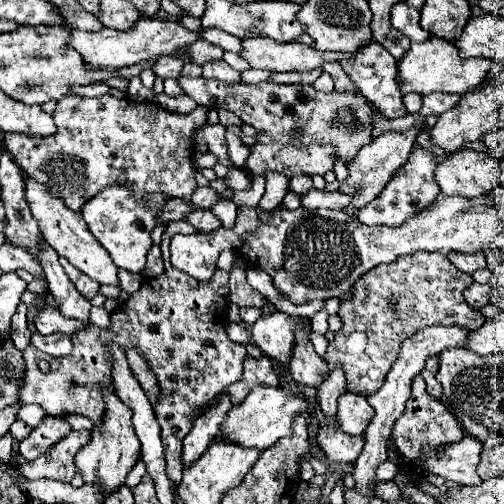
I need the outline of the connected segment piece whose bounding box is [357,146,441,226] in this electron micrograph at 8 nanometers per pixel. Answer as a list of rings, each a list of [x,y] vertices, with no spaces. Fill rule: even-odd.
[[[413,146],[413,152],[409,154],[407,164],[395,172],[395,176],[387,182],[387,188],[367,206],[357,214],[357,220],[369,226],[385,224],[385,226],[401,226],[409,216],[419,212],[421,208],[429,206],[437,194],[441,192],[437,182],[433,180],[433,170],[435,170],[435,156],[429,150],[423,150],[419,146]]]

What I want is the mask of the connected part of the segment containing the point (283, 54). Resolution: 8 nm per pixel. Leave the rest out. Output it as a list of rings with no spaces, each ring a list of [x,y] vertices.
[[[257,36],[241,40],[241,58],[249,62],[251,68],[267,68],[273,72],[291,72],[291,70],[313,70],[323,66],[323,62],[351,58],[355,54],[339,54],[339,52],[317,52],[311,46],[289,42],[277,44],[275,40]]]

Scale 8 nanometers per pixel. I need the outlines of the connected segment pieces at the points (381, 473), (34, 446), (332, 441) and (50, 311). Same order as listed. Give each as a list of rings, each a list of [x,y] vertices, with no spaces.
[[[383,462],[379,468],[377,468],[377,478],[375,478],[375,484],[379,484],[379,482],[383,482],[383,480],[391,480],[391,478],[395,478],[397,476],[397,466],[393,464],[393,462]]]
[[[45,416],[43,422],[19,444],[19,452],[25,460],[35,460],[37,456],[45,454],[53,444],[63,440],[71,432],[71,426],[65,418],[59,416]]]
[[[317,428],[315,442],[329,462],[355,462],[363,448],[363,436],[351,436],[335,428]]]
[[[43,308],[37,314],[35,320],[35,328],[39,334],[53,334],[53,332],[63,332],[63,334],[75,334],[83,328],[85,324],[81,324],[81,320],[73,320],[73,318],[65,318],[61,316],[61,312],[57,312],[57,308]]]

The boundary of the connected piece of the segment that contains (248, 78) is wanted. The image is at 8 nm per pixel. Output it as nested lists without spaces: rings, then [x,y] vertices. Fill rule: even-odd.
[[[247,70],[241,74],[243,82],[263,82],[263,80],[269,80],[273,76],[273,72],[267,72],[267,70]]]

